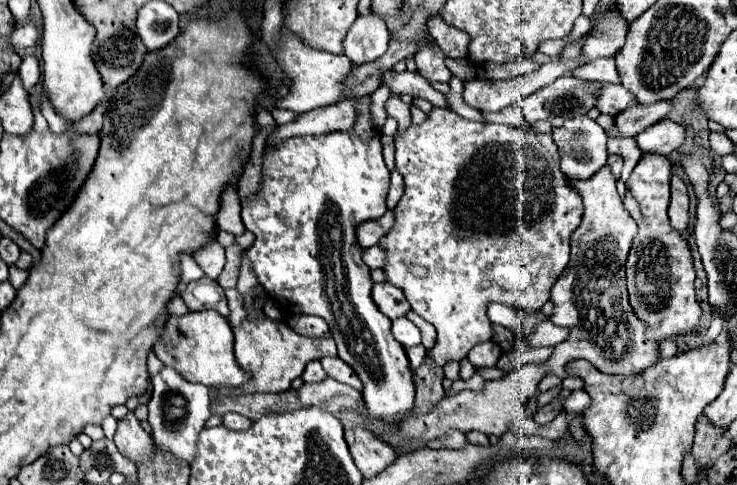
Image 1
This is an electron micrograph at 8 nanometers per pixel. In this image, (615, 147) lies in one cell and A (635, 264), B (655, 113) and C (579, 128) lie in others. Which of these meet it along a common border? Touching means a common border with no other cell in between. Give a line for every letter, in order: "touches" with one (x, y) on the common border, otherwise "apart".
A: touches (634, 167)
B: touches (620, 137)
C: touches (606, 146)

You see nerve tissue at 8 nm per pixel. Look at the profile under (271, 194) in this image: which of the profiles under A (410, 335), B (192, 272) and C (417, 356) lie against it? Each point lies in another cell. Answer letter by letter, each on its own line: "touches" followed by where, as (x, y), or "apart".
A: touches (395, 337)
B: apart
C: touches (408, 360)

